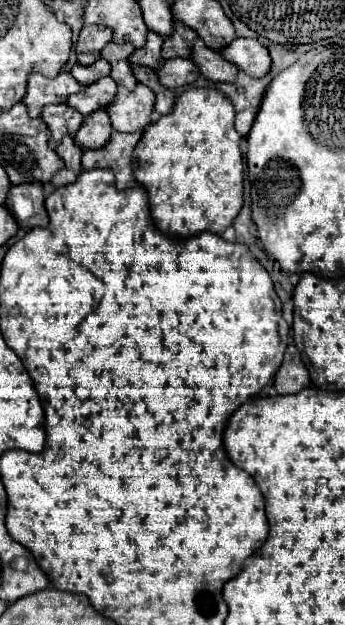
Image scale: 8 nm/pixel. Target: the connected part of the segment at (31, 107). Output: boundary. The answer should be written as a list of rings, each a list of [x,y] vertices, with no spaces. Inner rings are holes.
[[[59,72],[55,78],[47,78],[43,74],[29,74],[27,82],[27,94],[23,98],[23,104],[29,110],[29,118],[39,118],[41,108],[47,104],[59,104],[65,102],[67,96],[79,92],[83,86],[71,78],[69,72]]]

